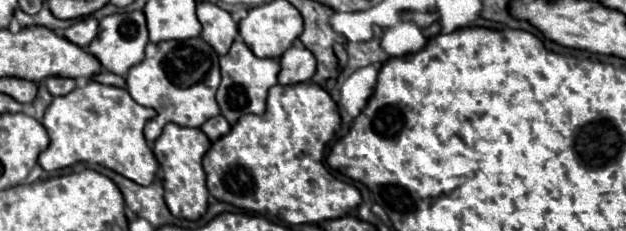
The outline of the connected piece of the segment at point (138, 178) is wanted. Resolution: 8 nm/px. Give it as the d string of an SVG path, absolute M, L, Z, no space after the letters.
M89 80L83 88L75 88L67 96L53 98L47 108L43 126L51 138L51 144L39 154L39 166L51 172L67 168L75 162L93 162L107 166L137 184L151 184L159 164L143 136L143 128L147 120L153 120L155 116L157 112L153 112L153 108L137 104L125 88Z

